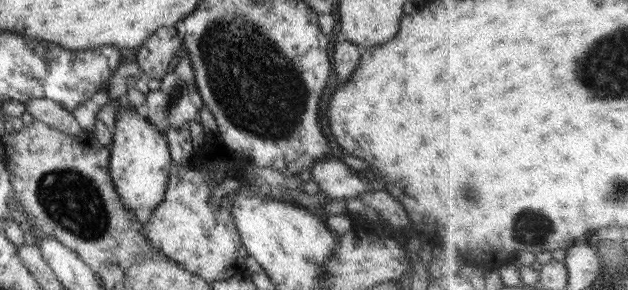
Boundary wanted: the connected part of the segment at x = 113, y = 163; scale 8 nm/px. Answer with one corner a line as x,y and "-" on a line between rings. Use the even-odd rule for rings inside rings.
123,101
116,115
116,130
109,150
108,170
125,208
133,212
141,206
152,211
156,209
164,198
169,173
174,166
166,136
144,117
144,110
136,110

